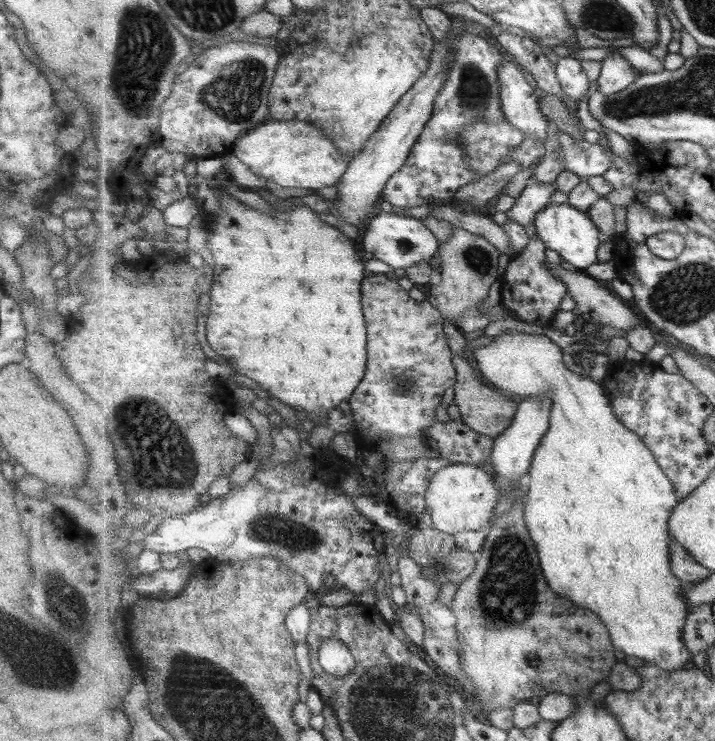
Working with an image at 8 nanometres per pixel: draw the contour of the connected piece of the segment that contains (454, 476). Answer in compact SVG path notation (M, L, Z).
M455 464L435 474L430 489L427 490L426 500L426 510L431 516L432 526L454 535L491 526L495 507L501 500L501 492L495 476L491 477L484 468L471 464Z

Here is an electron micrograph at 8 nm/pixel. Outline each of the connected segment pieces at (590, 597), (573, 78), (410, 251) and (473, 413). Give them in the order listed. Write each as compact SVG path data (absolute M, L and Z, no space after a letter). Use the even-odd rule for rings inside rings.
M517 331L504 332L496 337L492 337L492 341L489 344L474 348L469 356L474 358L483 378L486 378L487 382L491 382L497 389L503 389L505 392L512 394L513 397L516 396L522 400L528 396L544 394L544 396L548 396L554 402L550 414L550 430L543 438L530 469L526 484L528 493L525 508L526 525L529 527L531 538L534 539L538 547L542 570L547 582L550 583L550 587L563 597L570 598L571 601L576 602L580 607L596 612L608 626L617 650L622 651L626 656L642 659L645 665L663 667L668 671L683 669L683 664L687 660L691 660L692 657L683 640L683 628L686 626L691 609L686 606L682 596L682 582L673 575L669 549L671 538L670 514L679 506L680 500L675 484L671 482L671 479L666 476L666 472L659 466L658 460L651 452L650 447L634 431L631 431L630 427L624 426L619 421L615 414L612 400L606 395L606 390L603 390L600 382L594 382L586 374L576 374L565 366L563 350L551 338Z
M563 57L557 62L556 71L563 93L571 101L578 103L583 100L583 96L591 94L589 76L583 70L581 61L571 57Z
M379 213L361 228L362 245L372 257L383 261L391 268L408 269L423 261L429 261L438 254L440 243L433 232L423 226L420 220L410 216L398 216L396 213Z
M454 355L454 365L456 368L457 384L454 386L454 402L458 407L463 423L471 427L478 434L483 434L490 439L496 440L502 436L514 422L515 413L518 412L519 403L505 397L493 388L485 386L481 378L477 380L477 370L471 366L469 358L461 358Z

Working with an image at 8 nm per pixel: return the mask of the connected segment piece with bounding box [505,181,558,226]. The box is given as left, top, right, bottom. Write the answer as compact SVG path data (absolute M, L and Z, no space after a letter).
M558 182L551 184L527 184L515 204L505 213L508 218L521 226L534 223L537 215L543 212L552 202L553 194L558 190Z

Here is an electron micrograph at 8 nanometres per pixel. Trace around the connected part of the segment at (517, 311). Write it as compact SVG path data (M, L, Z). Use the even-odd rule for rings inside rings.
M536 232L527 246L513 260L510 260L501 282L501 302L512 310L517 318L541 327L550 327L555 314L559 312L561 300L567 296L566 284L561 282L548 268L545 262L544 240Z

